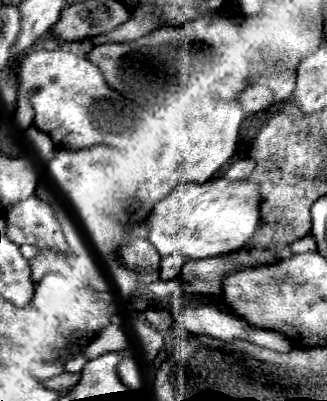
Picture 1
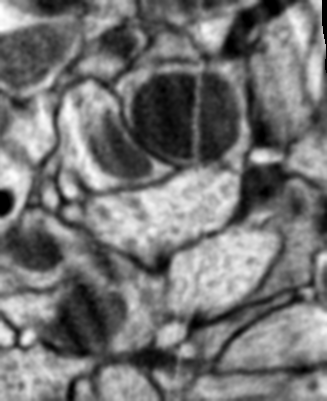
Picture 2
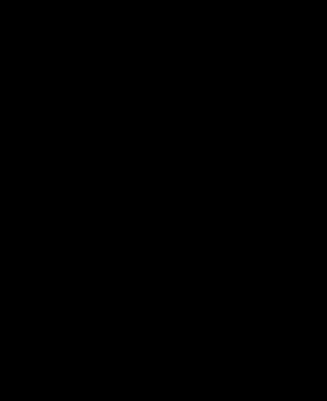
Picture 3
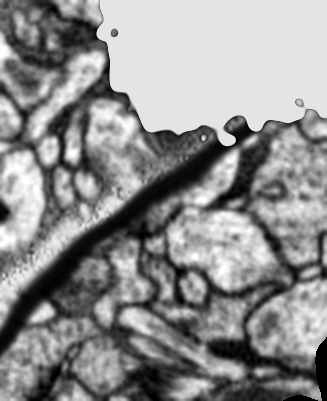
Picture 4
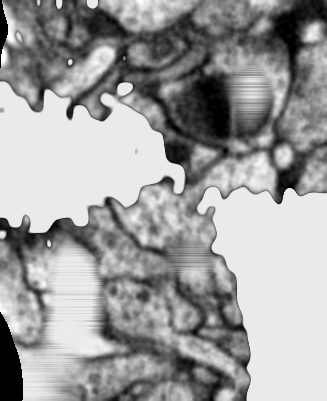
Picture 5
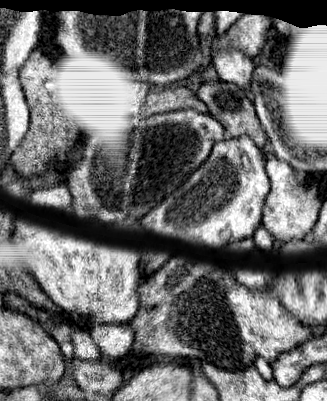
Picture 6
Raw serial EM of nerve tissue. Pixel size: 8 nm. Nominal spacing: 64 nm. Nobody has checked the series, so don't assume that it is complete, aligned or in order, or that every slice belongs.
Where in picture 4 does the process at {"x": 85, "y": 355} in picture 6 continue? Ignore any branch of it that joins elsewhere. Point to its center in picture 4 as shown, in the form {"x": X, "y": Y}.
{"x": 182, "y": 312}

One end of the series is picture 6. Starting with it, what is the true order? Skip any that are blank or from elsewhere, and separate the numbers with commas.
6, 2, 1, 4, 5

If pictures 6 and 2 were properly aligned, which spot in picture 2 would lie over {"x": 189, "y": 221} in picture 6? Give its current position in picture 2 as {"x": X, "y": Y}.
{"x": 121, "y": 173}

